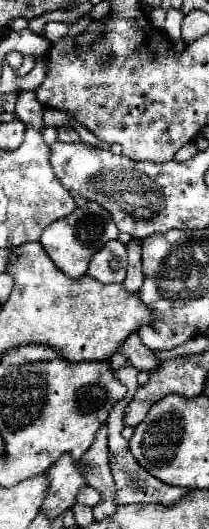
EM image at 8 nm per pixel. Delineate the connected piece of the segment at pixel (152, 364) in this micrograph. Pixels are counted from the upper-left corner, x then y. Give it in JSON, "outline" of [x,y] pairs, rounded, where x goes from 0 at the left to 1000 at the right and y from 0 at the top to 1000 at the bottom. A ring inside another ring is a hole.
{"outline":[[[636,631],[636,639],[608,639],[598,654],[541,677],[512,677],[512,684],[541,699],[636,692],[636,696],[656,696],[675,703],[713,703],[713,707],[751,703],[770,692],[761,673],[742,673],[732,662],[684,654],[684,647],[656,631]]]}

